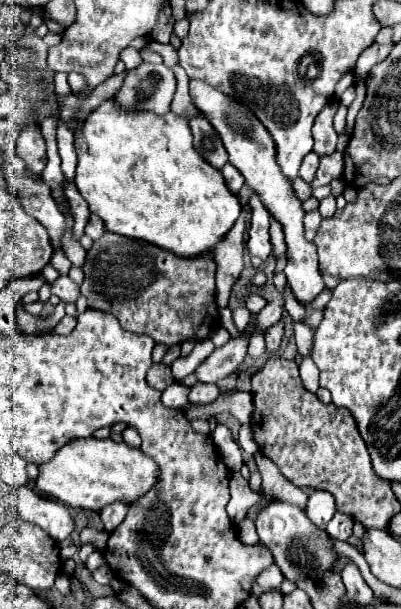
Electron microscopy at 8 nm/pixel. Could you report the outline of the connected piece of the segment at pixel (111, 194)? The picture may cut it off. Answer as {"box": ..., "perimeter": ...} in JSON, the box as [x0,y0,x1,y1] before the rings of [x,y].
{"box":[74,99,240,257],"perimeter":[[[106,99],[74,133],[74,149],[78,155],[74,183],[86,199],[90,211],[102,217],[106,229],[112,233],[144,239],[182,257],[214,249],[240,215],[240,203],[236,195],[228,191],[222,173],[212,169],[212,165],[196,153],[188,121],[188,117],[172,111],[164,117],[156,117],[156,113],[136,113],[136,109],[128,111],[114,99]]]}

